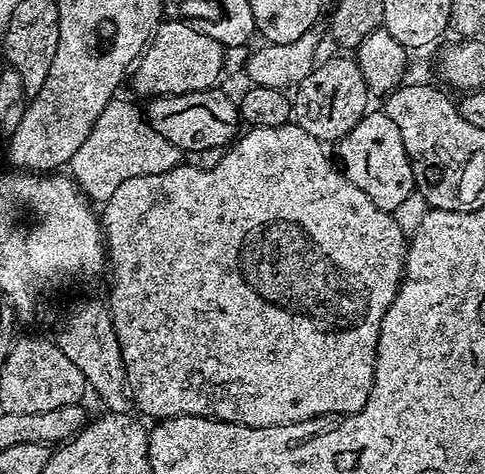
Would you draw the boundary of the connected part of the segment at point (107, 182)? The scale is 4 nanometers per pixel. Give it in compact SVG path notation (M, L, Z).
M115 96L106 105L104 112L96 116L86 139L80 148L76 148L76 156L68 163L68 170L78 183L79 190L91 203L104 204L112 192L124 184L124 180L132 180L136 176L152 176L173 168L176 162L170 159L171 151L162 149L166 148L160 132L148 125L139 107L137 110L132 103L125 102L122 96Z

